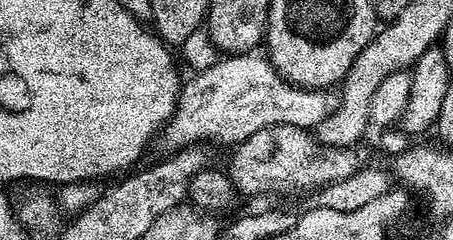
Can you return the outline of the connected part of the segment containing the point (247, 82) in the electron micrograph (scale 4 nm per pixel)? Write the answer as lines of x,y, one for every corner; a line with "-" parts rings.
240,53
232,56
227,56
221,59
218,59
211,67
206,68
205,70
200,70
197,73
194,73
191,79
188,78
182,83
181,92
177,96
176,110
173,112
173,116
169,119
168,123
165,124
159,134
159,141
161,140
161,146
163,151
166,153
172,154
177,151
180,151
182,148
192,147
198,142
205,142
201,140
215,140
223,144
229,144
228,146
233,146
242,141
246,140
247,137
250,137
251,134
259,129
266,128
267,126
273,125
295,125
297,128
303,128
306,130
314,129
317,125
321,124
328,116
331,110
331,100
329,104
327,95
324,91
318,89
306,89
298,88
297,85
292,85
288,80
283,79
278,73
274,70
272,64
269,63
268,59
264,56
257,56
258,53

